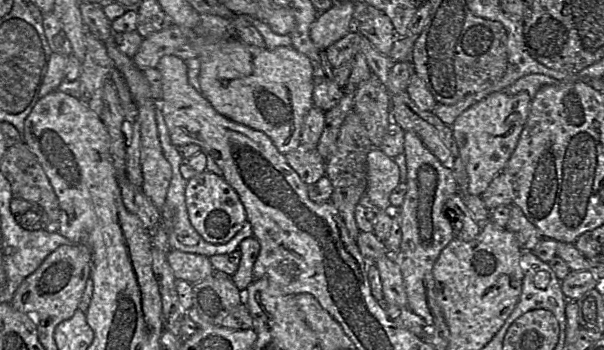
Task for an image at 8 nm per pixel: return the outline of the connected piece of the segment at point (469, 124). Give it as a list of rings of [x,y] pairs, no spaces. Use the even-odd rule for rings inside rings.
[[[504,91],[493,92],[473,104],[453,122],[453,136],[466,173],[466,187],[460,188],[459,194],[481,195],[504,170],[526,124],[531,102],[532,97],[527,92],[515,95]]]

